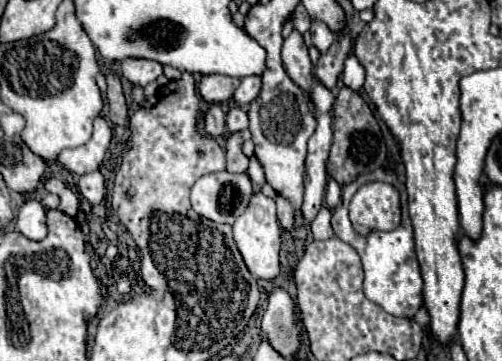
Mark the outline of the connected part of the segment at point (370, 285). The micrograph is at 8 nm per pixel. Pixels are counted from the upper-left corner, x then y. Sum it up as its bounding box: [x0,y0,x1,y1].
[332,168,422,318]

